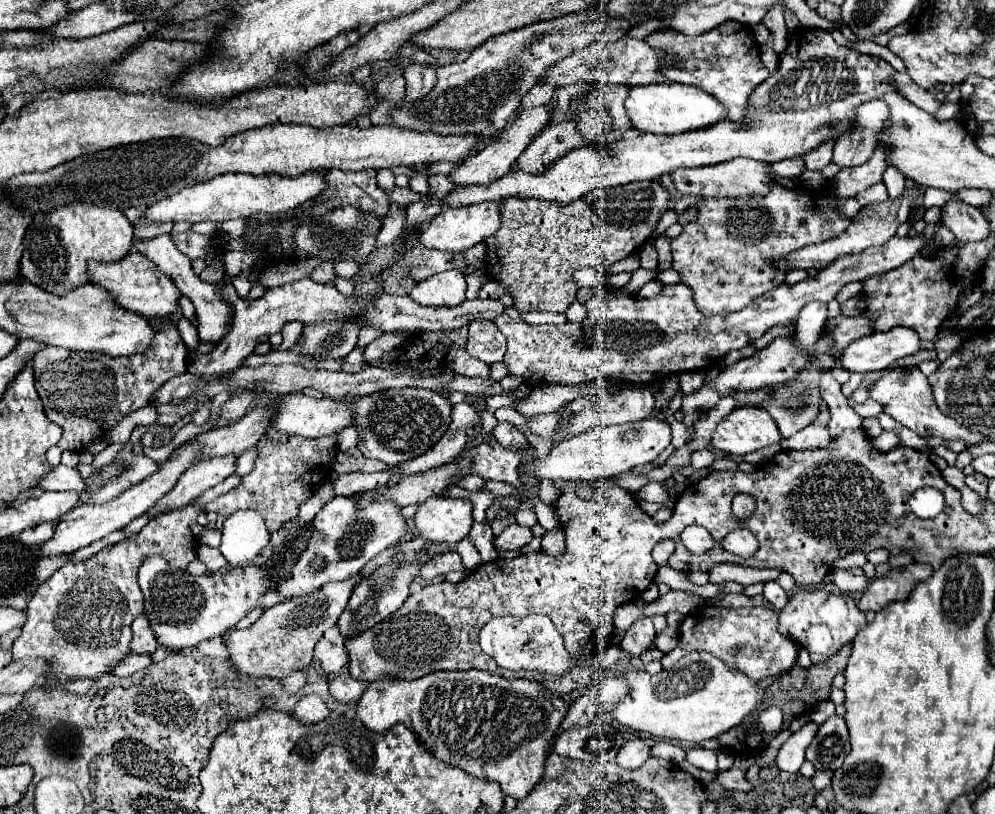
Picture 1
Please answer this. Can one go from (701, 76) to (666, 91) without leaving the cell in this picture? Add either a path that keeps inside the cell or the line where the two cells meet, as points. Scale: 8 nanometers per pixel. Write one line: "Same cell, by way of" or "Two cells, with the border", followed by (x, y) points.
Two cells, with the border (666, 80), (697, 86), (704, 90), (704, 92), (712, 94), (718, 102), (728, 107), (728, 119)

